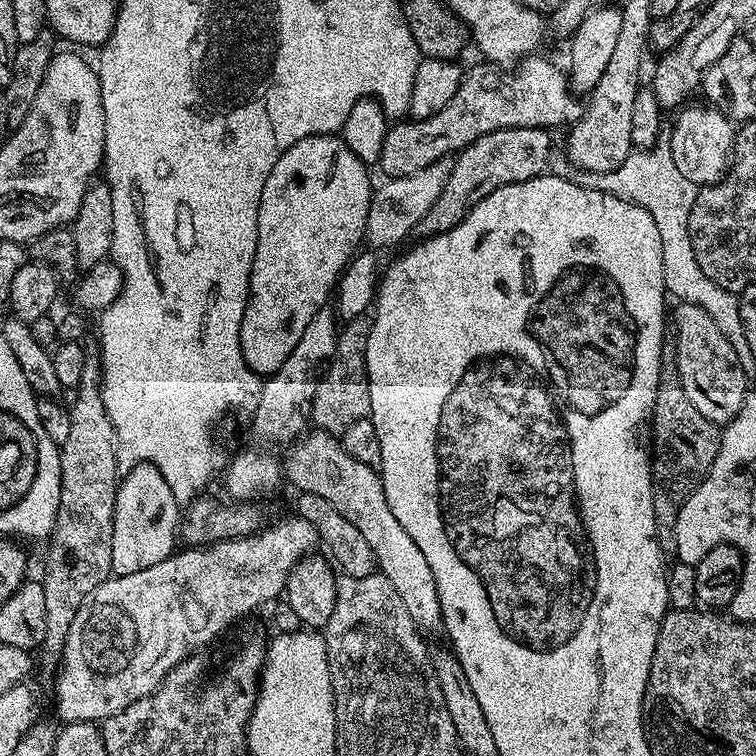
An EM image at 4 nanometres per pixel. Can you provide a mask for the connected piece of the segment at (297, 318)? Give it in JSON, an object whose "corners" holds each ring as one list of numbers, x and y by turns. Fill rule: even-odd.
{"corners":[[336,134,302,138,302,142,294,142,294,146,287,148,278,162,274,162,274,170,270,170,270,178,266,178,266,186,262,186,258,206,258,246,248,279,248,301,240,327,244,361,257,376,271,376,280,369,280,361,290,358,290,350,298,346,298,336,310,326,310,318,329,303,344,267,365,243,363,224,374,191,367,166]]}

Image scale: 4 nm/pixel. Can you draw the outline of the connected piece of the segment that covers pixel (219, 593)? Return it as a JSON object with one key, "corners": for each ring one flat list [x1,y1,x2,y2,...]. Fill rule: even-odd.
{"corners":[[289,514,285,520,280,520,277,524,261,527,260,531,252,532,248,536,239,536,229,540,219,540,213,544,203,546,184,546,179,550,173,551,172,555,165,558,162,562,157,562,155,566,146,566,146,570,138,570,138,574,126,574,125,576,112,576,106,582,102,582,91,594,91,599,83,604,74,614,74,622,70,622,70,634,66,634,64,643,64,654,60,658,60,667,56,680,56,712,61,716,61,721,71,722,73,720,91,720,93,722,103,722,114,714,126,710,134,702,150,695,160,684,184,660,195,657,199,648,204,648,215,636,220,636,231,624,239,622,243,616,248,616,252,611,263,609,266,602,277,599,285,591,287,578,299,560,306,556,313,555,317,551,318,541,314,526,306,522,301,516]]}

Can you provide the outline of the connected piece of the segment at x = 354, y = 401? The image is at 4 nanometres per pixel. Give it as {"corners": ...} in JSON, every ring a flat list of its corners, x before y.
{"corners":[[367,315,347,321,337,331,336,354,327,361,314,390,310,420,319,431,329,432,331,436,340,438,343,437,346,426,354,426,354,422,369,415,370,390,366,370,366,342,369,334,370,320]]}

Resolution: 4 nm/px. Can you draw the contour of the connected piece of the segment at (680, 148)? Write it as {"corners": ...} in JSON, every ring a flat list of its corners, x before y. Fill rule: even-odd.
{"corners":[[685,107,685,112,677,118,676,125,672,128,672,138,670,137,674,164,683,177,697,186,717,184,724,177,728,171,734,139,733,121,718,108,703,107]]}

